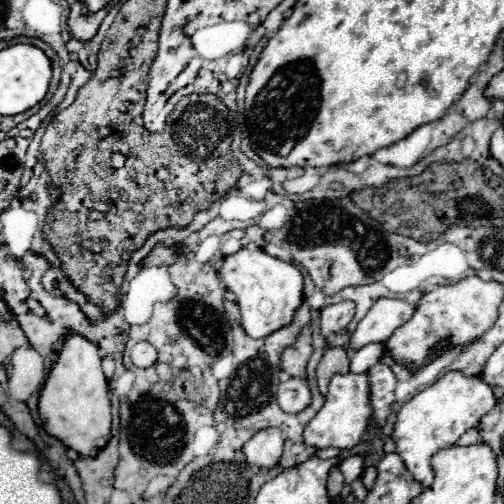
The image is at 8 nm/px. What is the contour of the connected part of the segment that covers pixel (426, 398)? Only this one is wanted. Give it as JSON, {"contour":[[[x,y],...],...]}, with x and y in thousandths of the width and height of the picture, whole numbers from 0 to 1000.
{"contour":[[[893,736],[798,804],[778,871],[786,879],[786,899],[798,907],[821,950],[837,958],[837,966],[853,966],[861,954],[861,931],[853,919],[857,903],[865,903],[873,891],[897,887],[929,851],[944,847],[952,831],[984,808],[984,800],[988,792],[980,772],[956,748],[929,748],[921,740]]]}

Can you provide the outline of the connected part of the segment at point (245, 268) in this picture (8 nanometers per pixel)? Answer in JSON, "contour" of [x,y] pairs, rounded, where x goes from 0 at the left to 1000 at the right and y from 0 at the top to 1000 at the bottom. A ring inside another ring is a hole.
{"contour":[[[484,490],[472,502],[444,510],[433,546],[452,577],[468,585],[468,601],[480,621],[480,649],[500,673],[532,669],[544,657],[571,649],[583,637],[583,625],[603,593],[603,550],[595,534],[532,506],[516,490]]]}

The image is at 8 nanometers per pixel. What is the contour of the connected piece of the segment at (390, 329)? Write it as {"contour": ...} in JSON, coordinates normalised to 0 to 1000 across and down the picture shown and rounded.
{"contour":[[[750,593],[730,625],[710,641],[690,688],[710,696],[730,681],[762,681],[794,645],[802,645],[825,617],[829,601],[810,601],[802,593]]]}

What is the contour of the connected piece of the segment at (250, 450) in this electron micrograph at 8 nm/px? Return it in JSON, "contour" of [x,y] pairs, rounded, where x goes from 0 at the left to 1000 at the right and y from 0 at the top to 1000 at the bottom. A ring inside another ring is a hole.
{"contour":[[[536,847],[524,855],[512,855],[488,883],[484,903],[496,923],[508,923],[516,931],[540,931],[552,923],[563,891],[563,867],[552,847]]]}

